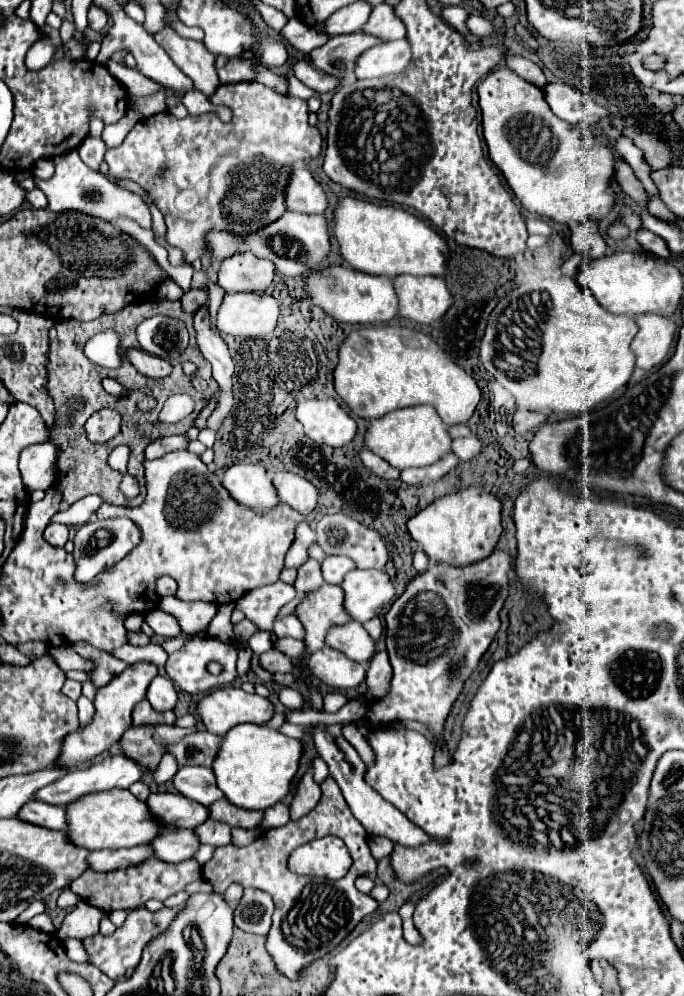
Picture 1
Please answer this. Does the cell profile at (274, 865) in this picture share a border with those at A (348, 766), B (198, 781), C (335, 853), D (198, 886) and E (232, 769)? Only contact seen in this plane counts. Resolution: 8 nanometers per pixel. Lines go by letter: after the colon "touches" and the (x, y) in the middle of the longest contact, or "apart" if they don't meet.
A: touches (348, 804)
B: apart
C: touches (320, 877)
D: touches (209, 883)
E: apart

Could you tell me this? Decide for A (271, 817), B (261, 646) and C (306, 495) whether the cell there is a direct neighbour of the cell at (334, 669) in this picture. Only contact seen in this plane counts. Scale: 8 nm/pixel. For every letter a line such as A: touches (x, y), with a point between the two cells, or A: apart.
A: apart
B: apart
C: apart

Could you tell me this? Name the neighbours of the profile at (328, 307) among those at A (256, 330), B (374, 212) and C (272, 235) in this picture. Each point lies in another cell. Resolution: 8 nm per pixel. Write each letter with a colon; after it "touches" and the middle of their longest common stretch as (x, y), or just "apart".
A: apart
B: touches (365, 272)
C: touches (313, 269)

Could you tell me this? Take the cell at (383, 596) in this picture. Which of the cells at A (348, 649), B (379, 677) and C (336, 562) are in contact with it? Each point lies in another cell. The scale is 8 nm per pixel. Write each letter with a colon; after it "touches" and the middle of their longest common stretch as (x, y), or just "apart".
A: touches (356, 621)
B: apart
C: touches (346, 574)

